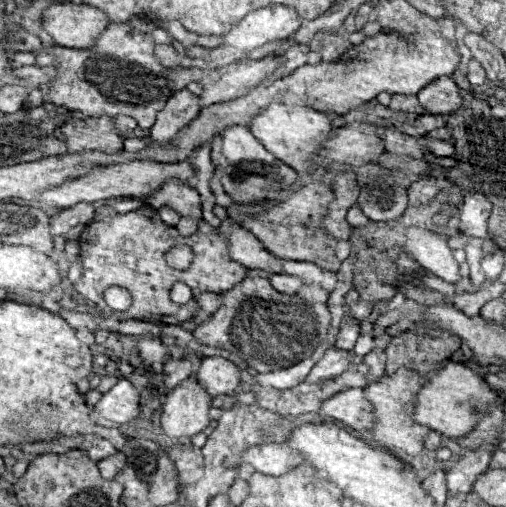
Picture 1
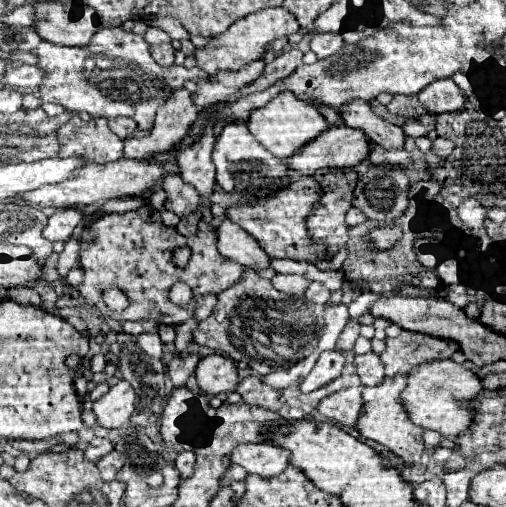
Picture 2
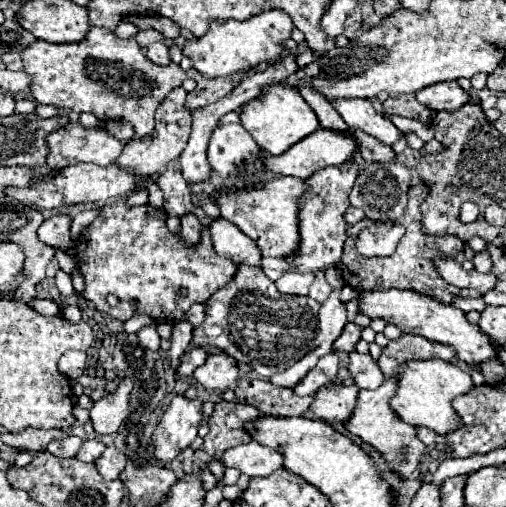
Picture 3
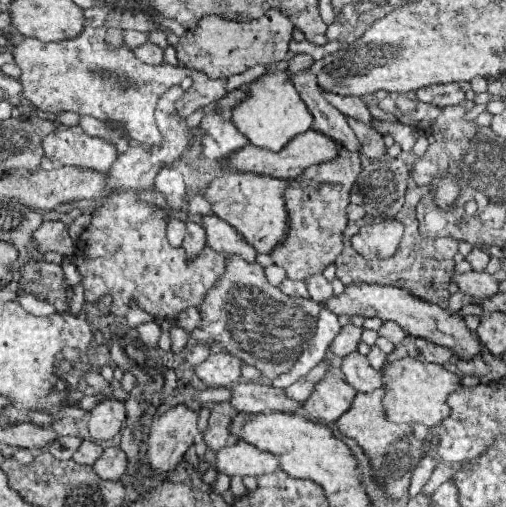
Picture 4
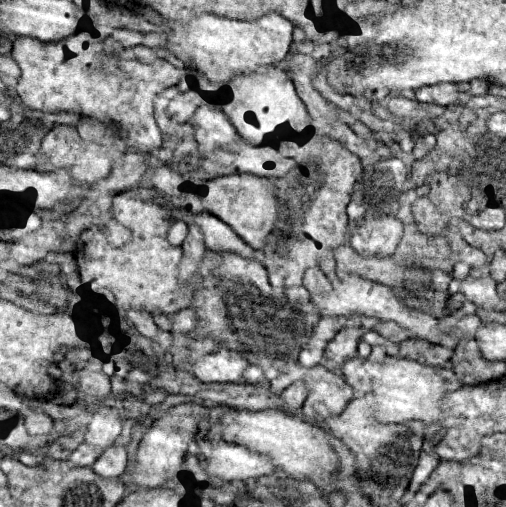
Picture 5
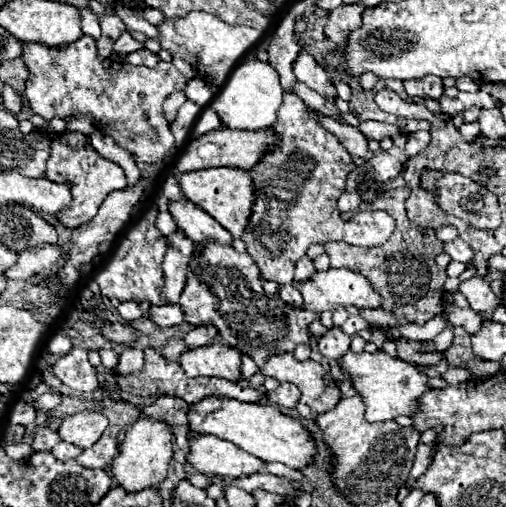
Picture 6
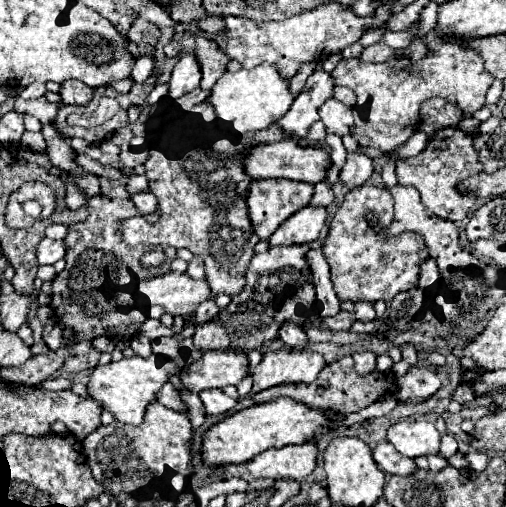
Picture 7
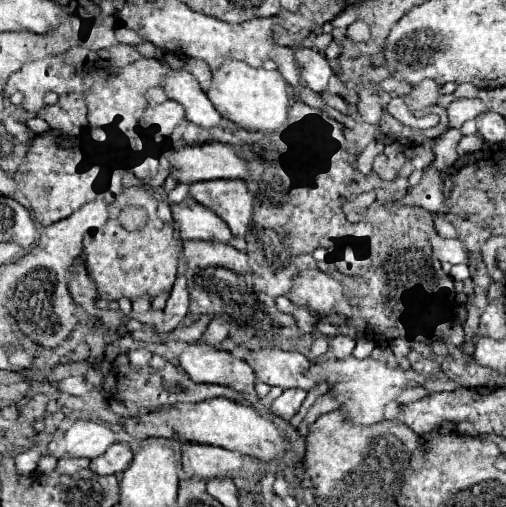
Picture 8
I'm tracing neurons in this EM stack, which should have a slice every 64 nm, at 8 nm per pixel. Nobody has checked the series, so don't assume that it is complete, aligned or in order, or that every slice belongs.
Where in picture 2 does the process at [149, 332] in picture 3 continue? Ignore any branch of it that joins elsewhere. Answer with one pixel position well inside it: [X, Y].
[150, 343]

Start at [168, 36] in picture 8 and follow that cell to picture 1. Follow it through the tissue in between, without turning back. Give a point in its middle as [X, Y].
[275, 23]

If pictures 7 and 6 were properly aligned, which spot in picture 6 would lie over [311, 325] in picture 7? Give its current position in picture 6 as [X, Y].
[185, 320]

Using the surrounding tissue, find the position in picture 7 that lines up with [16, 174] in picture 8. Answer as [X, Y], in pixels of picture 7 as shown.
[489, 174]

